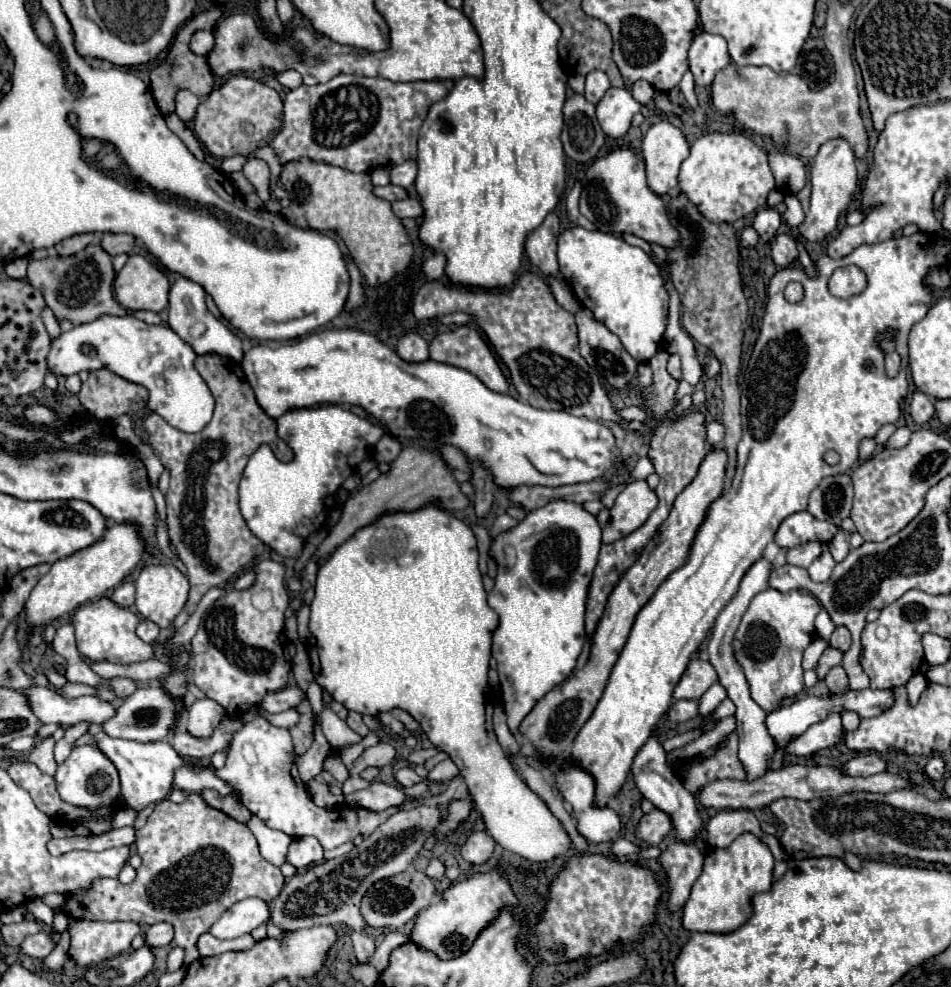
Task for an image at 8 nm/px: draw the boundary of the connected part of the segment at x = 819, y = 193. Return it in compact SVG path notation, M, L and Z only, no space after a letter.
M829 140L825 142L809 168L811 174L811 206L809 212L799 226L799 234L809 242L823 242L825 236L837 230L839 216L847 212L853 194L857 192L857 168L851 146L845 140Z

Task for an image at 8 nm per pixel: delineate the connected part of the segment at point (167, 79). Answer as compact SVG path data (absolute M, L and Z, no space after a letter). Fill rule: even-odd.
M219 8L193 16L193 18L185 24L185 28L181 28L181 32L177 32L177 36L175 36L175 40L173 40L173 46L171 46L171 50L169 50L169 54L167 54L167 60L165 60L163 64L159 64L159 66L151 72L151 92L153 92L153 98L155 98L155 102L157 102L159 110L161 110L161 114L171 114L171 112L173 112L175 92L181 90L181 88L193 92L193 94L199 96L199 98L205 98L205 96L213 90L213 86L215 86L215 76L213 76L211 68L209 68L209 62L207 62L205 56L197 56L197 54L193 54L193 52L189 50L189 40L191 40L191 36L193 36L193 32L197 32L197 30L205 30L205 28L211 30L211 28L215 28L215 22L217 22L219 16L221 16L221 10L219 10Z

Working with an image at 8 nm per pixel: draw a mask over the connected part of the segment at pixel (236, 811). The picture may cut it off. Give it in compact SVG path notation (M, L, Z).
M203 790L201 796L203 796L203 800L205 800L209 806L213 806L213 808L225 812L227 816L235 818L237 822L247 822L247 820L251 818L251 812L249 812L249 810L241 804L241 800L235 798L235 796L221 796L221 794L215 792L215 790Z

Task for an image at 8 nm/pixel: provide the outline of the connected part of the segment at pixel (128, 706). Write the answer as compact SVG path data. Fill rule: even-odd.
M149 686L139 688L133 696L125 698L117 706L117 714L109 724L103 724L105 732L113 738L125 738L125 740L171 740L177 734L177 724L183 712L187 710L187 702L181 696L169 694L163 686Z

